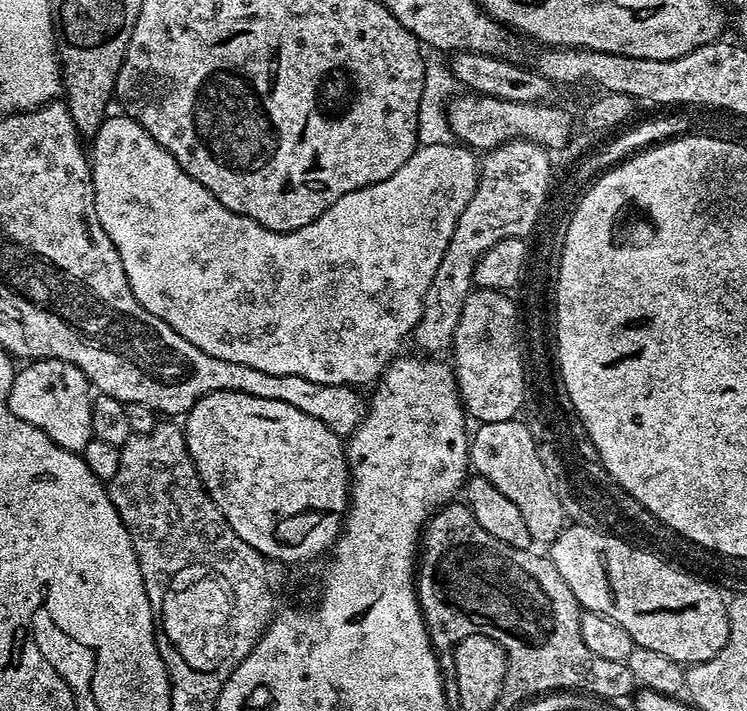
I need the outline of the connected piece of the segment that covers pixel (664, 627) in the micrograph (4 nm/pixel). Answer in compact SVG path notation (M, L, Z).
M572 524L565 527L558 539L552 541L550 559L558 574L566 578L566 586L574 590L574 598L580 603L581 609L597 612L618 622L618 626L630 634L635 647L666 654L666 658L685 666L714 658L714 654L726 646L728 637L728 600L725 593L711 580L685 571L667 559L659 560L660 556L655 551L632 551L627 544L627 540L615 534Z

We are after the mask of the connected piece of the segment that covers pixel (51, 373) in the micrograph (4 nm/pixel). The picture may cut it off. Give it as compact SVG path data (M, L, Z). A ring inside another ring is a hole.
M30 360L12 377L8 391L8 411L22 422L42 430L58 446L77 454L83 453L86 442L94 439L90 410L93 393L86 374L70 362Z

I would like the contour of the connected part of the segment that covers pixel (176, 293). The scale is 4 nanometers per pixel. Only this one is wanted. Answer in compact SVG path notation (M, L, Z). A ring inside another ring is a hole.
M123 114L105 116L102 126L97 130L96 135L91 137L90 144L92 144L92 148L90 147L90 163L92 166L92 181L96 191L98 222L102 222L102 230L106 230L110 242L114 242L114 246L122 258L122 266L126 270L126 278L130 282L130 290L134 290L134 298L138 298L138 302L142 302L142 306L146 306L146 310L150 310L150 314L154 314L154 318L162 318L162 322L166 322L166 326L170 326L178 334L182 334L182 338L186 338L186 342L198 346L198 350L202 350L207 356L222 358L226 362L238 362L242 366L254 366L254 370L262 370L266 374L294 374L298 378L310 378L310 382L322 382L323 384L361 386L360 384L368 384L371 380L379 381L381 379L385 368L401 351L400 343L404 339L407 341L412 335L412 329L415 328L418 318L422 314L426 290L430 290L430 282L434 282L434 274L438 274L438 264L442 262L442 254L446 254L446 246L450 246L450 238L454 234L454 228L458 226L458 220L462 218L462 212L466 210L466 204L470 202L470 198L476 190L478 179L477 157L472 157L475 155L467 147L461 146L456 142L450 145L426 146L424 148L420 146L417 147L416 152L399 170L394 174L390 174L390 178L386 178L374 186L366 186L362 190L354 190L350 194L338 198L338 202L334 202L334 206L326 209L313 224L307 224L293 232L271 232L269 228L263 228L261 224L254 222L250 218L226 210L226 206L222 206L222 202L218 202L218 198L214 198L210 194L210 190L206 190L206 186L202 186L202 182L194 182L194 178L190 178L190 174L186 174L186 170L182 170L178 166L178 162L174 162L171 154L162 146L158 146L158 142L154 142L154 138L150 138L148 131L138 122L134 122L129 116Z

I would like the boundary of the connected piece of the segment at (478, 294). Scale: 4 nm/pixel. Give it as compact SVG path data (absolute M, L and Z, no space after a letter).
M476 288L466 298L462 318L458 318L458 330L454 330L450 364L456 373L460 401L464 403L465 413L480 424L512 420L523 402L521 366L513 343L514 307L515 302L507 291Z

